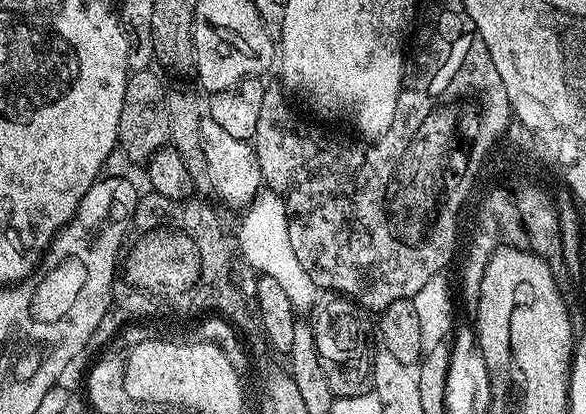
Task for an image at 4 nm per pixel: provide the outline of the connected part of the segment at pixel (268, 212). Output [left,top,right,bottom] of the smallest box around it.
[238,189,316,312]

